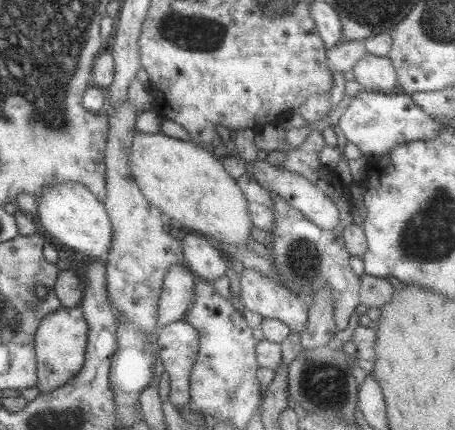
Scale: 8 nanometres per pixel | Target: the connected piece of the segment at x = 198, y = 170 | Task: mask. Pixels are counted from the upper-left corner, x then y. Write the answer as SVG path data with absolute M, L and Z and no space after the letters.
M160 131L155 134L136 132L128 159L131 176L144 197L170 219L180 222L184 230L197 232L211 239L215 244L220 241L220 243L225 242L237 246L253 240L252 228L254 226L248 213L245 194L236 180L225 171L222 161L214 153L200 148L191 141L167 137Z

